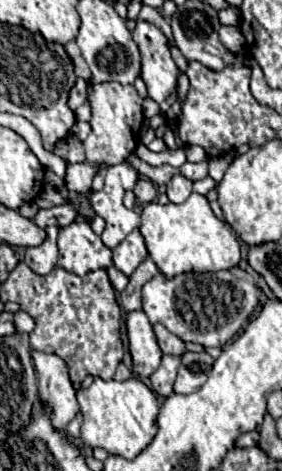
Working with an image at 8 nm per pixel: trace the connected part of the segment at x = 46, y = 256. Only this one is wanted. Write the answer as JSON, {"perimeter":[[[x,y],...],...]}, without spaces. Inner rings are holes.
{"perimeter":[[[45,227],[45,241],[25,251],[25,263],[39,275],[47,275],[57,265],[57,231],[59,227]]]}

